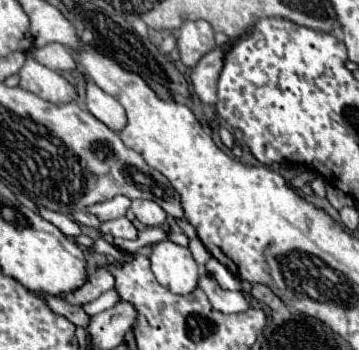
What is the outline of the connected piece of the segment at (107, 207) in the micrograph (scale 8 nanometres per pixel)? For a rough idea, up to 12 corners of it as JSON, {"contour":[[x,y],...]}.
{"contour":[[118,195],[90,205],[86,211],[100,221],[122,217],[130,199]]}

